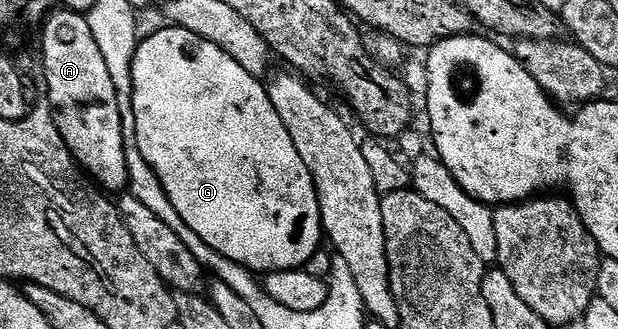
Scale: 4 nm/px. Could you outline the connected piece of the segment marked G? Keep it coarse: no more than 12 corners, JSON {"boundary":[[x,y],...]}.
{"boundary":[[199,34],[133,59],[139,151],[254,274],[304,268],[319,198],[262,81]]}

